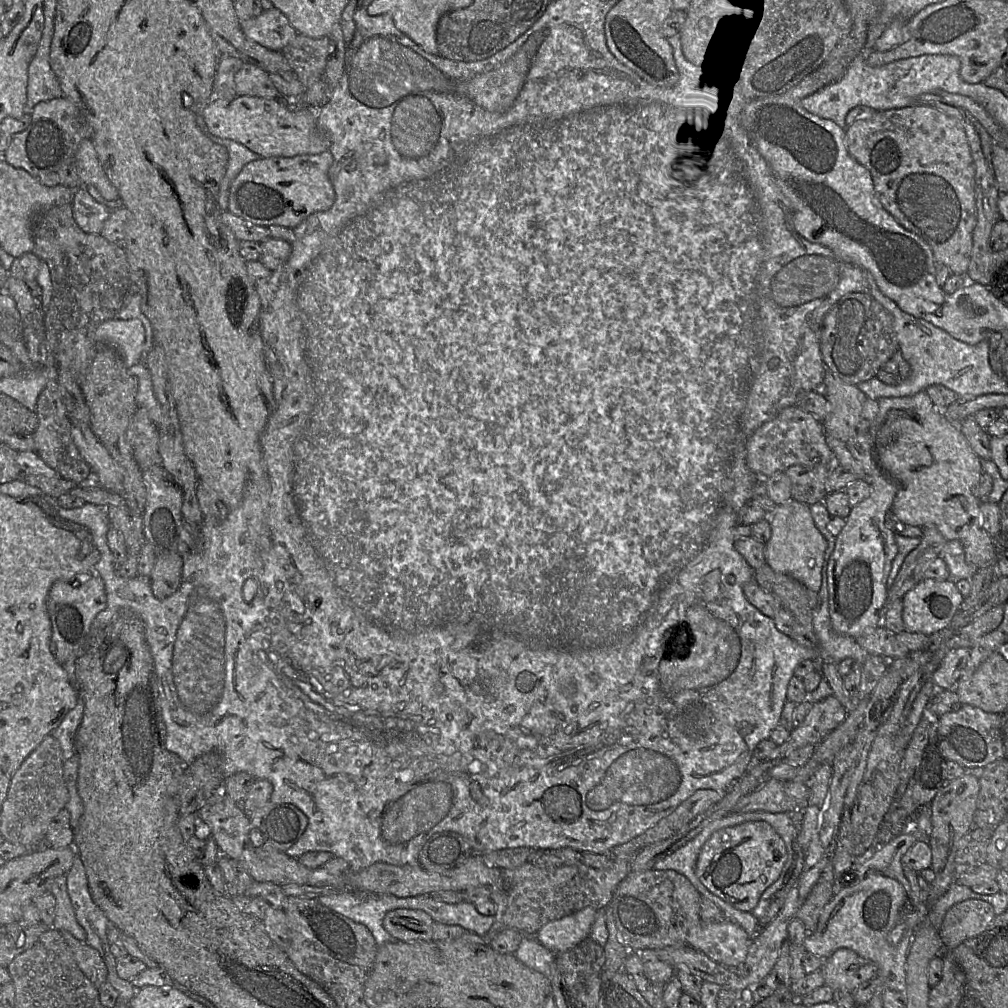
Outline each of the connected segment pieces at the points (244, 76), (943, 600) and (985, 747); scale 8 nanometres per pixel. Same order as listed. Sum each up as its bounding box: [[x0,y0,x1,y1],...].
[[234,64,282,99],[902,579,964,636],[937,704,1005,768]]

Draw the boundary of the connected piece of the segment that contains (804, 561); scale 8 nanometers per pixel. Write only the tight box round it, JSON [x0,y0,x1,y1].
[765,499,828,592]

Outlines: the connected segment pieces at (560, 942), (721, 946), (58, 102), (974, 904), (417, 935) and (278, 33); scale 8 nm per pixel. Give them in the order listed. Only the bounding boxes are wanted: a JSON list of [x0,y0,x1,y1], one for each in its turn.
[[536,907,597,953],[685,921,752,967],[1,96,90,178],[939,898,997,950],[383,908,434,941],[240,8,299,52]]

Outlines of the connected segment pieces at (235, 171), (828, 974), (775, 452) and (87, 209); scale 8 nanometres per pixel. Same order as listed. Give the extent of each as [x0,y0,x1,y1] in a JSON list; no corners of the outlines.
[[197,115,259,212],[820,948,877,994],[747,406,835,477],[71,186,112,234]]

